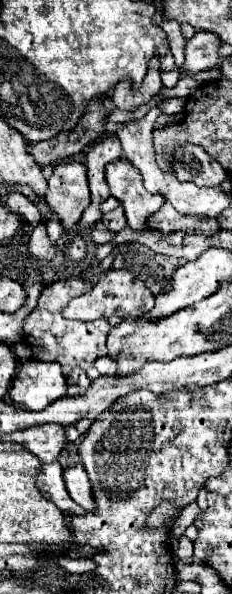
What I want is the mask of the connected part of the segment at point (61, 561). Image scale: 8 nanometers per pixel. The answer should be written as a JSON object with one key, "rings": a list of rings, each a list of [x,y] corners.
{"rings":[[[58,555],[58,565],[68,571],[68,573],[76,573],[76,575],[82,575],[82,573],[88,573],[92,569],[91,559],[72,559],[68,555]]]}

